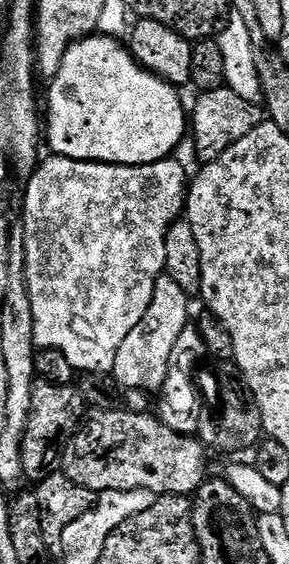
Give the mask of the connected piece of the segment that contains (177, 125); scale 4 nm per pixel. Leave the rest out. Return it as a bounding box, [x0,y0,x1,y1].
[47,35,187,165]

